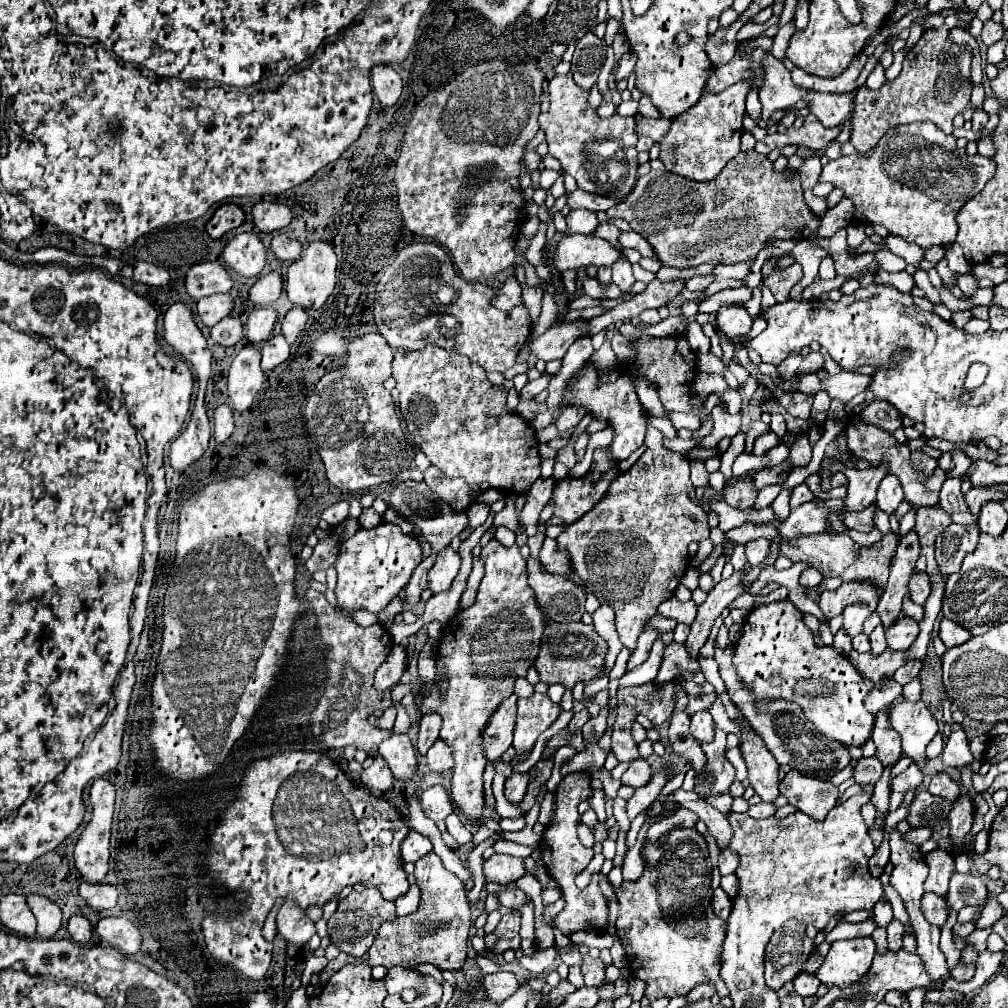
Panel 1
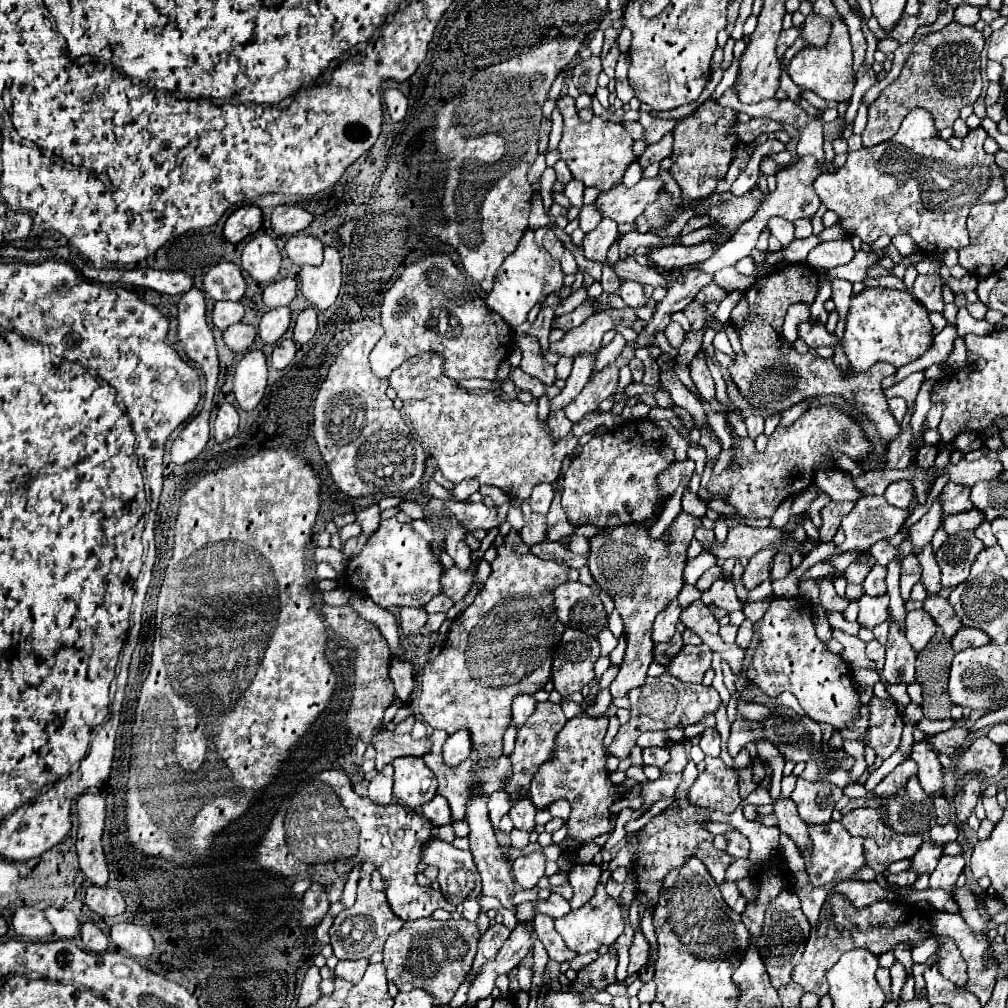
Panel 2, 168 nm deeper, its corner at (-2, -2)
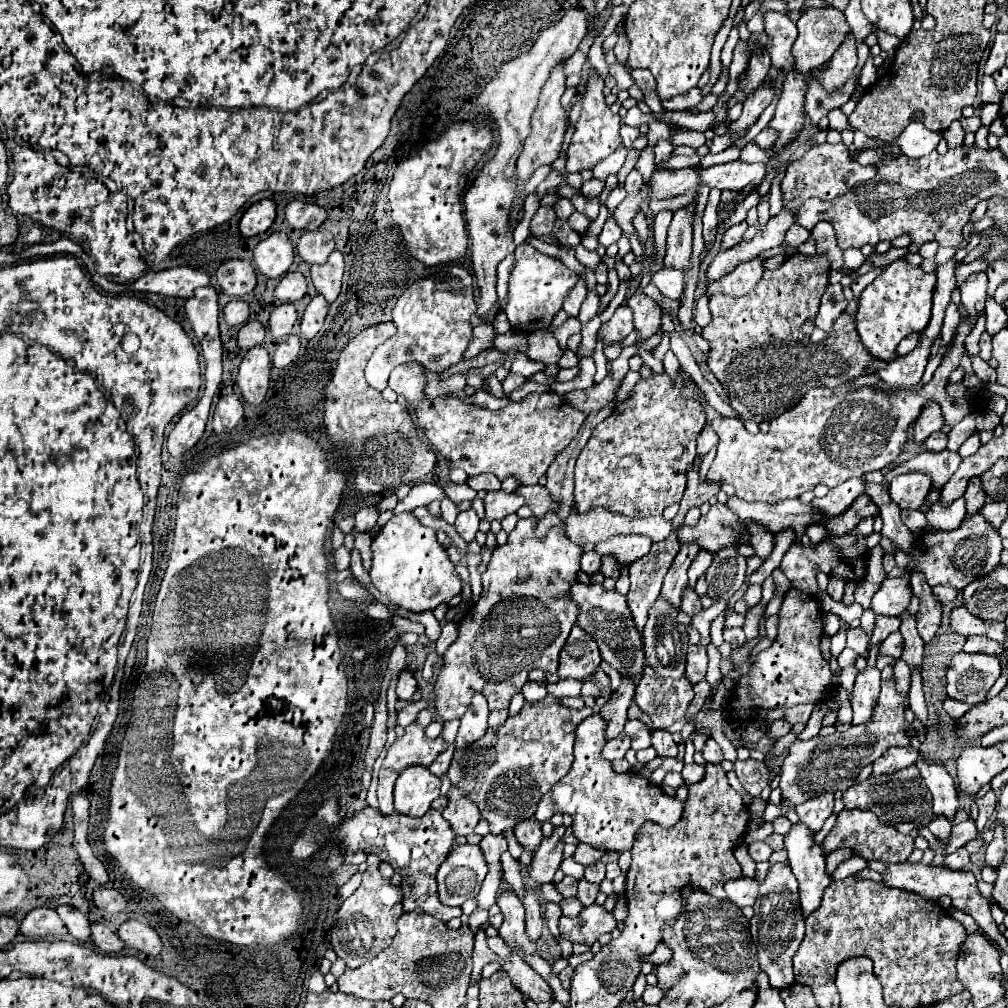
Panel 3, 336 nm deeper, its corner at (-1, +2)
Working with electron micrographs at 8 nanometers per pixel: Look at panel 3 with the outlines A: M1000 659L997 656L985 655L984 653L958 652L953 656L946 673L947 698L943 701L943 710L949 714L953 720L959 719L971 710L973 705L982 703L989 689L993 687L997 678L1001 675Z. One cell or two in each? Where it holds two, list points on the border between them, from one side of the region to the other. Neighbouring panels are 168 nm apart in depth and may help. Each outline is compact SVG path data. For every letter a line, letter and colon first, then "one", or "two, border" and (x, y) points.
A: two, border (948, 697), (965, 701), (971, 707)

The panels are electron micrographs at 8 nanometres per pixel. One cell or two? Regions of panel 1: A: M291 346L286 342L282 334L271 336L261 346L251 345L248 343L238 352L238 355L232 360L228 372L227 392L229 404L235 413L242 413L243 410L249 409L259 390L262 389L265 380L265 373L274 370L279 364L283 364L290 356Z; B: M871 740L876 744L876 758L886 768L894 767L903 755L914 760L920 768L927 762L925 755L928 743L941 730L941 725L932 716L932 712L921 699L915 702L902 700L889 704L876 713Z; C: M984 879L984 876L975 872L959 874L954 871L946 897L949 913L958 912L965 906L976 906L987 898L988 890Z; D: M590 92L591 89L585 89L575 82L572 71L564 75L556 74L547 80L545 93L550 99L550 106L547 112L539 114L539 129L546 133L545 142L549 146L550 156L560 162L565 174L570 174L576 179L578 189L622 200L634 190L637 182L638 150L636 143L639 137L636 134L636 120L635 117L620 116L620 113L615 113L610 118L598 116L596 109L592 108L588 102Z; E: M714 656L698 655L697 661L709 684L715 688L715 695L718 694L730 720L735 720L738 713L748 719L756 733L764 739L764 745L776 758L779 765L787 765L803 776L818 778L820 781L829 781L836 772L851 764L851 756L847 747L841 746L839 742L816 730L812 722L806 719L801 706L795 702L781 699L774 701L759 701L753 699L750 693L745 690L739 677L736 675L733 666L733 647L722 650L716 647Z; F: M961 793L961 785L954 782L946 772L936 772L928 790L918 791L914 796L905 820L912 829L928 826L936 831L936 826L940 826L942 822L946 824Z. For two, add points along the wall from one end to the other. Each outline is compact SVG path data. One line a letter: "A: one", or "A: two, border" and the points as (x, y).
A: two, border (260, 346), (259, 366), (265, 372)
B: two, border (888, 708), (886, 710), (887, 718), (889, 724), (900, 736), (903, 754)
C: one
D: one
E: two, border (713, 656), (718, 664), (718, 673), (729, 697), (739, 712)
F: two, border (927, 790), (941, 797), (957, 799)

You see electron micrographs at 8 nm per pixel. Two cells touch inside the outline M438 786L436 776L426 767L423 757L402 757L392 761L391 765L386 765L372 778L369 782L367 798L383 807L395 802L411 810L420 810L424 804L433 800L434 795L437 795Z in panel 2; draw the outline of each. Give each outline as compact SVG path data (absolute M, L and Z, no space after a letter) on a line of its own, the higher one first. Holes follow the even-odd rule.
M402 757L392 761L394 768L393 799L396 804L420 810L437 795L439 783L426 767L423 757Z
M386 765L382 771L378 771L378 774L369 782L367 798L383 807L393 803L393 777L392 765Z

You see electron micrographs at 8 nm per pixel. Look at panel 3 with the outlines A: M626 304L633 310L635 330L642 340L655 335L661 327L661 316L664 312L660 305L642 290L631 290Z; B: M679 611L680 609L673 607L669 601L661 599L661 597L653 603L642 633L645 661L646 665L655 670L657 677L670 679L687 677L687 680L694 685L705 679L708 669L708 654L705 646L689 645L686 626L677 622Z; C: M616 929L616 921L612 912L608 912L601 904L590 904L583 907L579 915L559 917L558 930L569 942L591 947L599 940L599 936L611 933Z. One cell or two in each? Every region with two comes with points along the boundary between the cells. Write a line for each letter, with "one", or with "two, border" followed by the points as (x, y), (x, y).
A: one
B: two, border (690, 645), (685, 655), (685, 676)
C: one

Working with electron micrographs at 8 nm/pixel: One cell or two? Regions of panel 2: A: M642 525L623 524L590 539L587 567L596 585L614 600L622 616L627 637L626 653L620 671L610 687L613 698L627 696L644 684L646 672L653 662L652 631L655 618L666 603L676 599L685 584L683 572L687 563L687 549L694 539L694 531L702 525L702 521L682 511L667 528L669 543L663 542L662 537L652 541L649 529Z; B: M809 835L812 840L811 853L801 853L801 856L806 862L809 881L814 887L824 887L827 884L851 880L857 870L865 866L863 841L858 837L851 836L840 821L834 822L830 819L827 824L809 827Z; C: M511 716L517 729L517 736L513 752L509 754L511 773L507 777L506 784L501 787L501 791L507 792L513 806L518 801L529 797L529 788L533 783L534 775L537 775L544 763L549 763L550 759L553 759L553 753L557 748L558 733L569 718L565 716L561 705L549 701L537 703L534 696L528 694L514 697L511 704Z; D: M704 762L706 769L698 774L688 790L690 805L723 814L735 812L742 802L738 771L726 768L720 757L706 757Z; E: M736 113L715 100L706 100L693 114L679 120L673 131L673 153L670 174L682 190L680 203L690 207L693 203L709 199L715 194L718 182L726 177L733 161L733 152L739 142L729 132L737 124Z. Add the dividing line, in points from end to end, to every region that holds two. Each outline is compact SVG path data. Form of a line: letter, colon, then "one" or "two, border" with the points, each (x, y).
A: one
B: one
C: two, border (537, 703), (534, 711), (517, 729)
D: one
E: one

